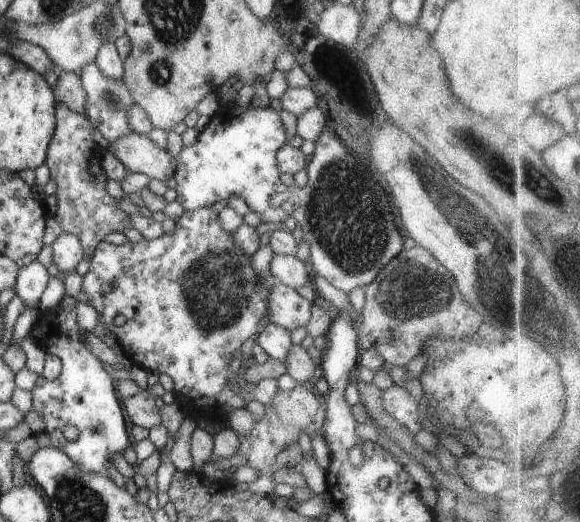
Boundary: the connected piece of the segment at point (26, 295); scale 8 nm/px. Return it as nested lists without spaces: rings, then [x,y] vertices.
[[[34,260],[30,265],[19,269],[16,285],[16,295],[26,304],[26,309],[37,309],[40,297],[46,289],[50,275],[40,261]]]

